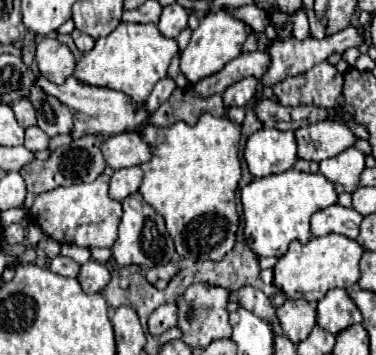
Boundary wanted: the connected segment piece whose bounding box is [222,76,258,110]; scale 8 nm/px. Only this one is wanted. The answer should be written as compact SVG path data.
M250 76L250 78L244 78L244 80L232 84L230 88L226 88L224 94L222 94L224 108L228 110L230 106L246 106L246 102L248 102L248 100L254 96L254 92L256 92L256 84L258 84L258 80Z

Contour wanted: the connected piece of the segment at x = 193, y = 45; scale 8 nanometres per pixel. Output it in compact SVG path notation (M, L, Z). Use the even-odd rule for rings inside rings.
M224 8L210 12L200 20L200 26L192 32L190 44L186 50L180 54L180 72L186 76L190 84L196 84L198 80L216 74L222 70L230 60L234 60L242 50L242 44L246 42L246 24L232 18Z

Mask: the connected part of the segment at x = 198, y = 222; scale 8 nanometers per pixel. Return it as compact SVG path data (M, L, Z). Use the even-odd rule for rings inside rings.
M202 114L196 126L186 126L184 122L176 122L174 126L154 128L148 126L142 136L152 148L152 160L142 164L144 180L140 186L140 194L144 200L164 216L170 238L176 244L176 252L182 258L198 258L198 260L222 260L230 248L236 244L236 232L240 216L236 212L236 188L242 176L240 168L240 124L232 122L226 116Z

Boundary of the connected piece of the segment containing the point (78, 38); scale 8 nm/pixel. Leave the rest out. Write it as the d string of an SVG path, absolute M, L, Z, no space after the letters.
M74 30L74 32L72 32L72 38L74 38L76 48L78 48L82 54L88 52L88 50L92 50L92 46L94 46L94 38L90 38L88 34L82 34L80 30Z

